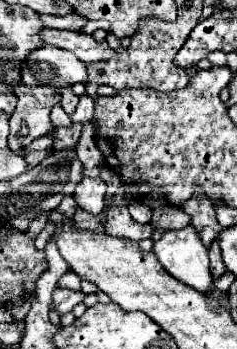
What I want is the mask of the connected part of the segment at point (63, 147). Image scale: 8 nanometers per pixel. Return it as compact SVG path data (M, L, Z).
M71 123L71 127L53 129L51 135L55 139L53 139L51 151L73 151L77 147L77 141L81 137L81 131L83 131L83 125L81 123Z

